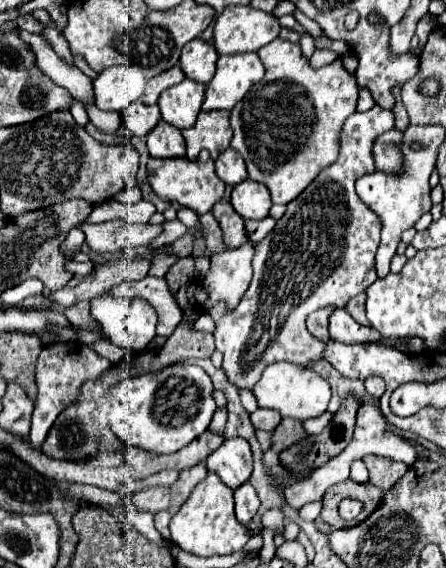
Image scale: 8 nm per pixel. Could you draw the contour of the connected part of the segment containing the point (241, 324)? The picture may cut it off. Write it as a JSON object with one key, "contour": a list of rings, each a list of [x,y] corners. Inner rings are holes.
{"contour":[[[378,105],[366,113],[354,113],[346,119],[342,127],[338,159],[330,167],[322,169],[314,183],[310,183],[310,187],[298,199],[294,199],[294,203],[288,203],[286,213],[276,223],[274,231],[256,245],[256,255],[252,259],[254,279],[242,297],[242,303],[234,311],[224,311],[222,305],[212,309],[210,315],[216,321],[216,349],[224,355],[222,369],[236,389],[252,389],[262,377],[262,371],[272,363],[290,361],[296,365],[312,365],[314,361],[322,359],[324,343],[306,331],[306,315],[326,305],[344,307],[354,295],[366,291],[366,287],[376,281],[374,255],[380,243],[382,223],[378,221],[376,213],[358,199],[354,183],[358,177],[374,171],[372,143],[380,133],[390,129],[394,129],[394,113]]]}

